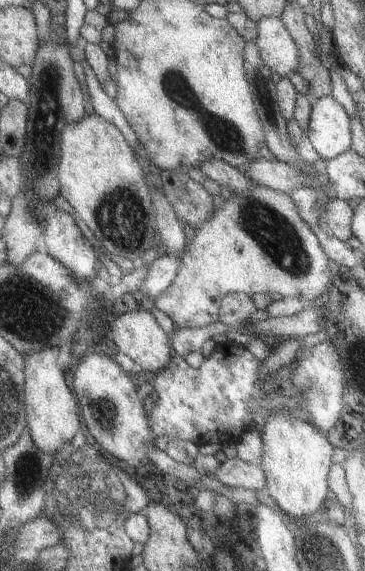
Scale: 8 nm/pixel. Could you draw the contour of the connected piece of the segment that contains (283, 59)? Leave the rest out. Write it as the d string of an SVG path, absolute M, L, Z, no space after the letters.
M265 17L258 22L258 38L255 40L260 46L267 68L277 72L281 77L287 77L289 73L298 73L299 53L295 41L286 31L280 17Z

